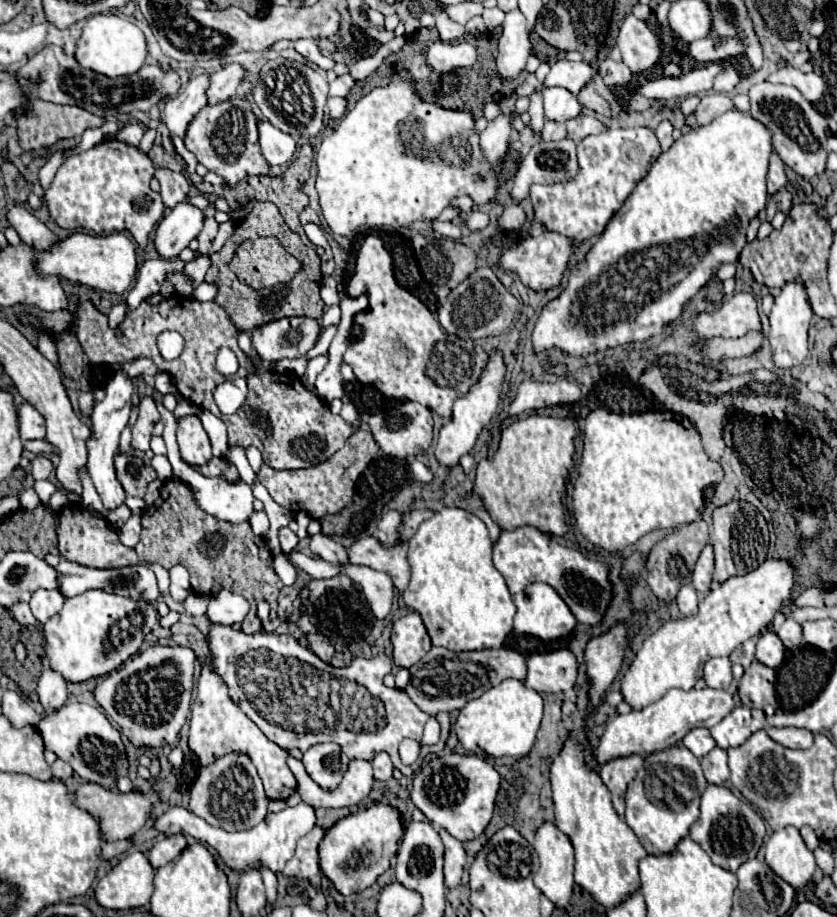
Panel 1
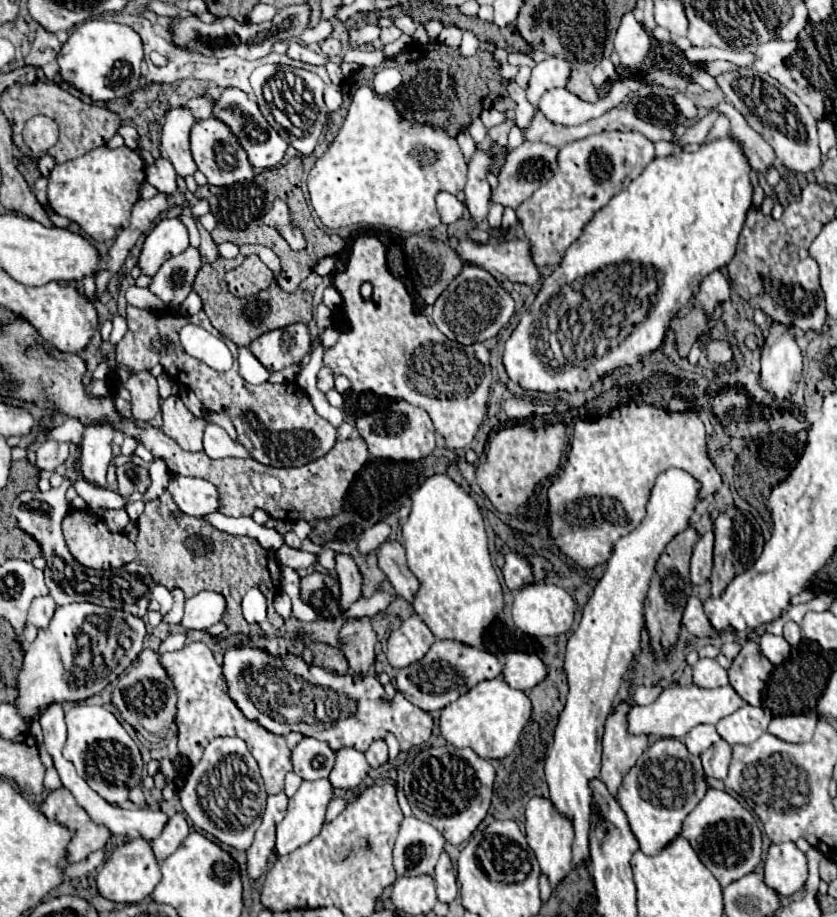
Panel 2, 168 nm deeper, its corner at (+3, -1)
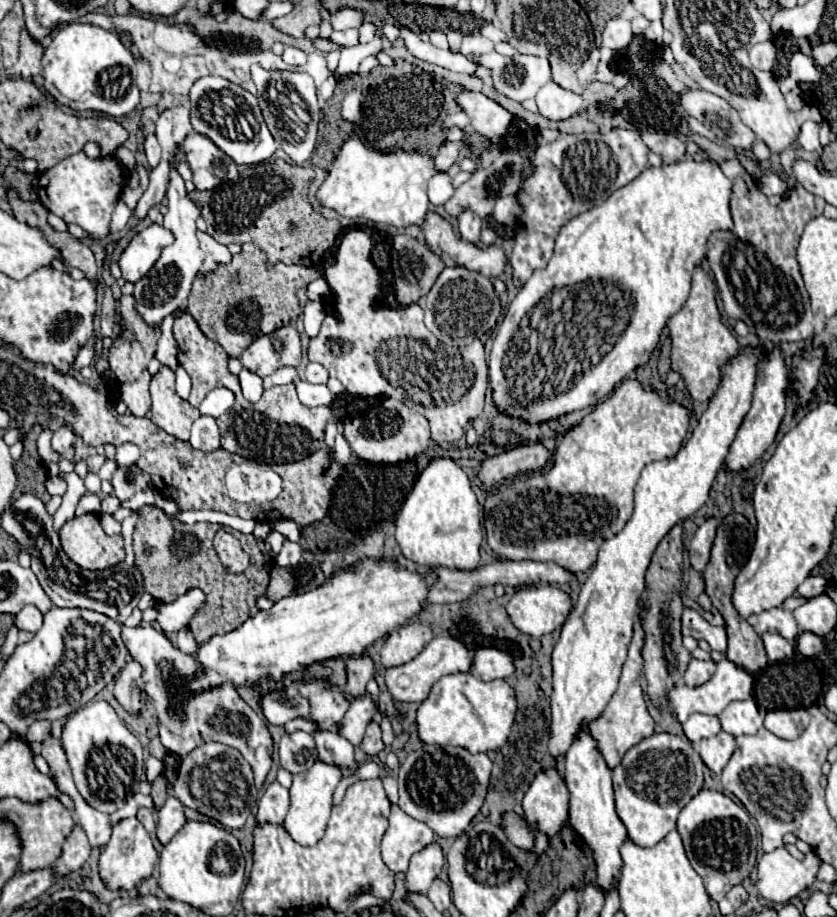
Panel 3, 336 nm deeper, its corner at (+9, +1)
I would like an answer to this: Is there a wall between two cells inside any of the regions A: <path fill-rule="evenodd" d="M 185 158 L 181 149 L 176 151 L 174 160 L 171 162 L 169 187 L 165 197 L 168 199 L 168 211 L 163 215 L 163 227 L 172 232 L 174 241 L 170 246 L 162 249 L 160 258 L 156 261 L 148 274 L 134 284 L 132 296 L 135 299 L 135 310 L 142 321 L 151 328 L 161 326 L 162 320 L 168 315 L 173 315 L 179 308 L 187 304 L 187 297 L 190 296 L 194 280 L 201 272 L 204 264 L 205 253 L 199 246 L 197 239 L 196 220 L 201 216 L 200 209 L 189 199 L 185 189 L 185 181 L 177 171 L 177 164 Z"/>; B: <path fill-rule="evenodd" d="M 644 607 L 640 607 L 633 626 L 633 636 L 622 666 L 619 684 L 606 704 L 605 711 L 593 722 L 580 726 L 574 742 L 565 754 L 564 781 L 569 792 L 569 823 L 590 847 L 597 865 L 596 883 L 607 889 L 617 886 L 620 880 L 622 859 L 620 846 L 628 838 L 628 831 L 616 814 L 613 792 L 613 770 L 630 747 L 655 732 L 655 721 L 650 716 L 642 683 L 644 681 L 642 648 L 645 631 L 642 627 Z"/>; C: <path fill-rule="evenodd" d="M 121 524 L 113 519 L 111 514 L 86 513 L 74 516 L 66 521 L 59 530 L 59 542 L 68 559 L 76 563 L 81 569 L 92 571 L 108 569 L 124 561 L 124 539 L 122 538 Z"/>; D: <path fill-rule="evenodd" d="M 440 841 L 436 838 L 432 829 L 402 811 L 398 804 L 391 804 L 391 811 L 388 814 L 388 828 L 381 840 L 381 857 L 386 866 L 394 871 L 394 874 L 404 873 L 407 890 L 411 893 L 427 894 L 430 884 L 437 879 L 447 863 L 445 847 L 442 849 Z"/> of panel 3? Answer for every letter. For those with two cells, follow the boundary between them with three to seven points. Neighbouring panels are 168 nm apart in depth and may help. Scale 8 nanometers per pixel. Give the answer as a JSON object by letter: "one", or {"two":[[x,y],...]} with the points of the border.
{"A":"one","B":{"two":[[588,725],[590,734],[597,743],[598,750],[605,763],[612,770]]},"C":{"two":[[99,515],[98,519],[101,528],[107,534],[119,534]]},"D":{"two":[[436,839],[418,850],[409,859],[406,873]]}}

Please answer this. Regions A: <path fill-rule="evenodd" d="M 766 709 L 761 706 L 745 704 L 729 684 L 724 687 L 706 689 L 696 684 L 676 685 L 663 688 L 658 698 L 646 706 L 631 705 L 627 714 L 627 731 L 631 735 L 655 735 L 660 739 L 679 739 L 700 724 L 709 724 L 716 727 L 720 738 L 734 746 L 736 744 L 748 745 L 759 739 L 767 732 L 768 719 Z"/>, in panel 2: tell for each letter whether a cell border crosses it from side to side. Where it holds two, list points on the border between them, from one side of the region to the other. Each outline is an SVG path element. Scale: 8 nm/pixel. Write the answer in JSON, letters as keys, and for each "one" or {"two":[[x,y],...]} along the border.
{"A":{"two":[[744,704],[722,717],[714,725]]}}

